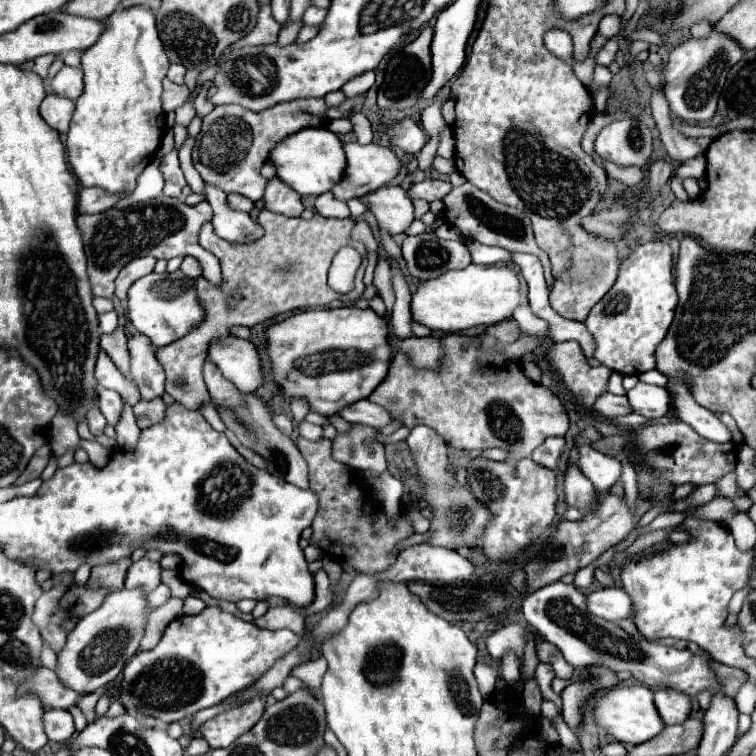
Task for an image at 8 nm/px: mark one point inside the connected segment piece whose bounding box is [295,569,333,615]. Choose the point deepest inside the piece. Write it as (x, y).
(323, 597)

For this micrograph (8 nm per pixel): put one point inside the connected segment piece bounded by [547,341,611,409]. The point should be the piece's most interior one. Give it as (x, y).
(582, 381)

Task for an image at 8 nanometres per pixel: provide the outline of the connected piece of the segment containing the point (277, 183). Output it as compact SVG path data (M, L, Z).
M277 177L267 183L265 207L273 213L281 213L287 217L299 217L305 209L301 203L301 195Z

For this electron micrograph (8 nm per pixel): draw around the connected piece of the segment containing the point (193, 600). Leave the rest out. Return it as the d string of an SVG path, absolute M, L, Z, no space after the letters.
M189 595L189 597L185 599L185 605L183 605L183 615L197 615L197 613L201 613L203 609L205 609L205 603L203 603L199 597Z

